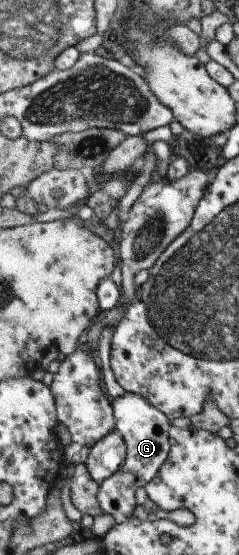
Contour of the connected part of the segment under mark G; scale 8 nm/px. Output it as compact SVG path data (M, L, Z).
M123 392L121 396L113 398L110 406L114 417L114 429L124 441L126 456L119 469L98 485L96 500L102 513L112 515L114 523L118 524L133 513L135 489L151 481L159 466L167 461L170 421L144 397L131 392Z

